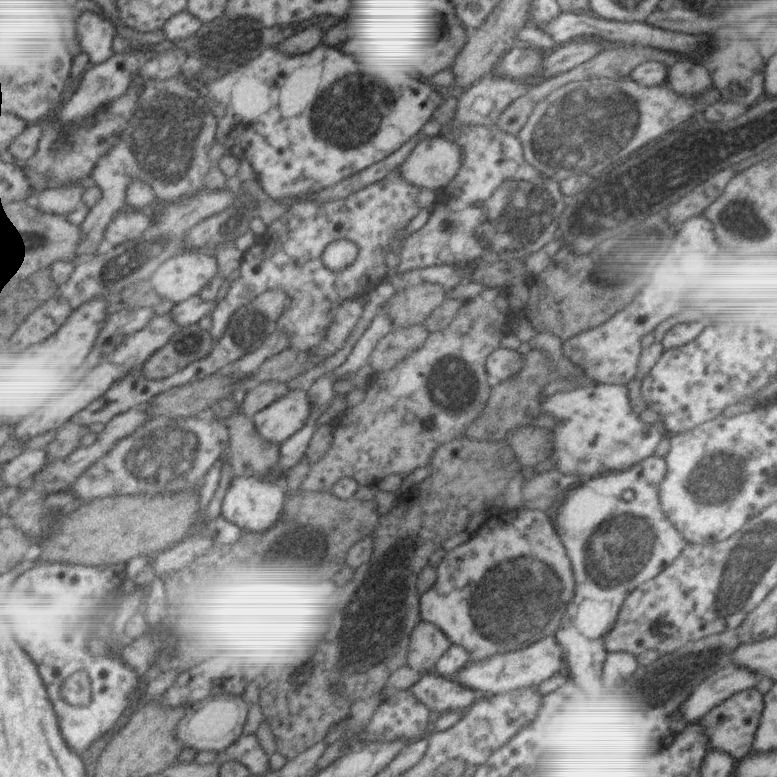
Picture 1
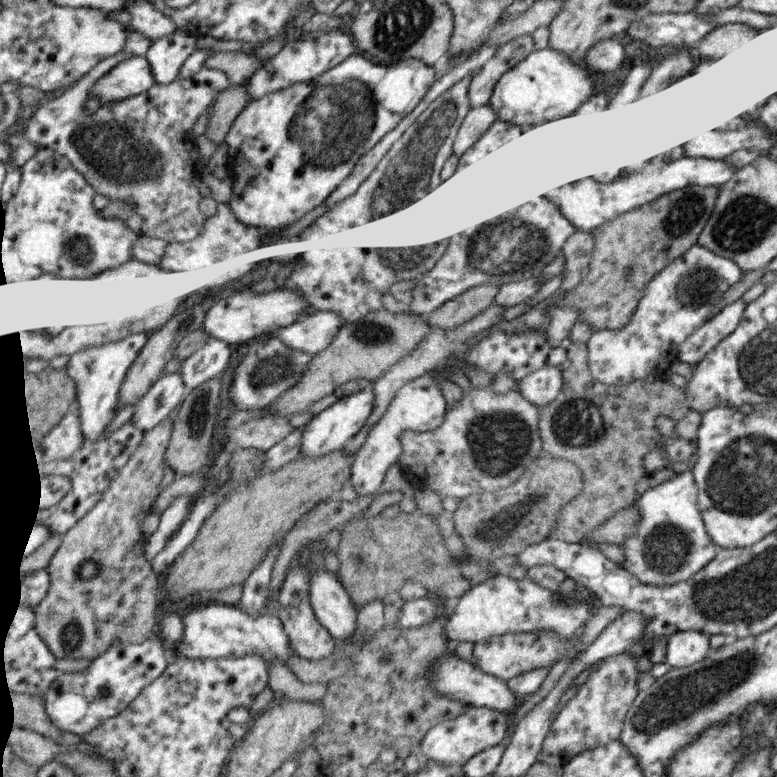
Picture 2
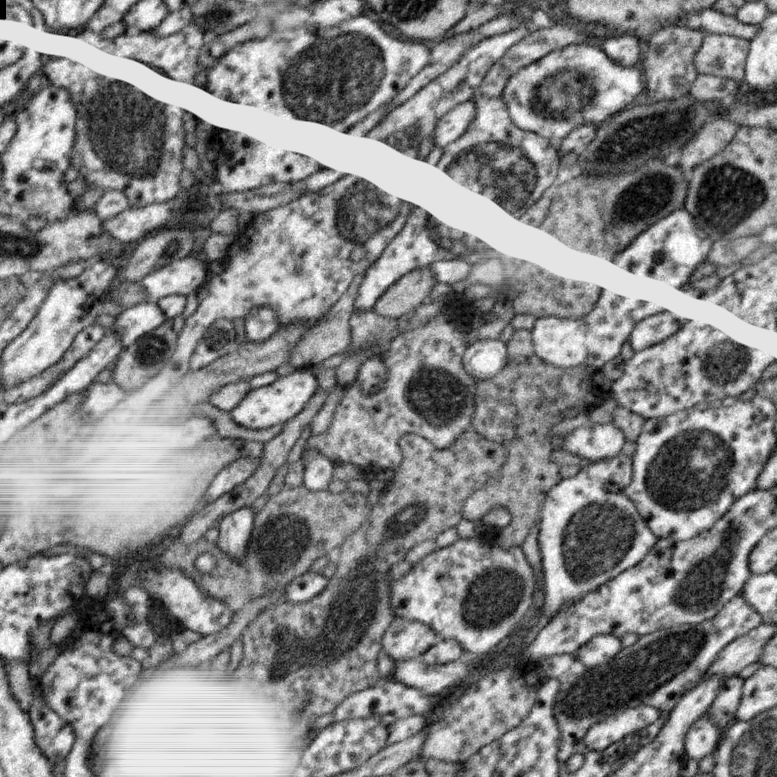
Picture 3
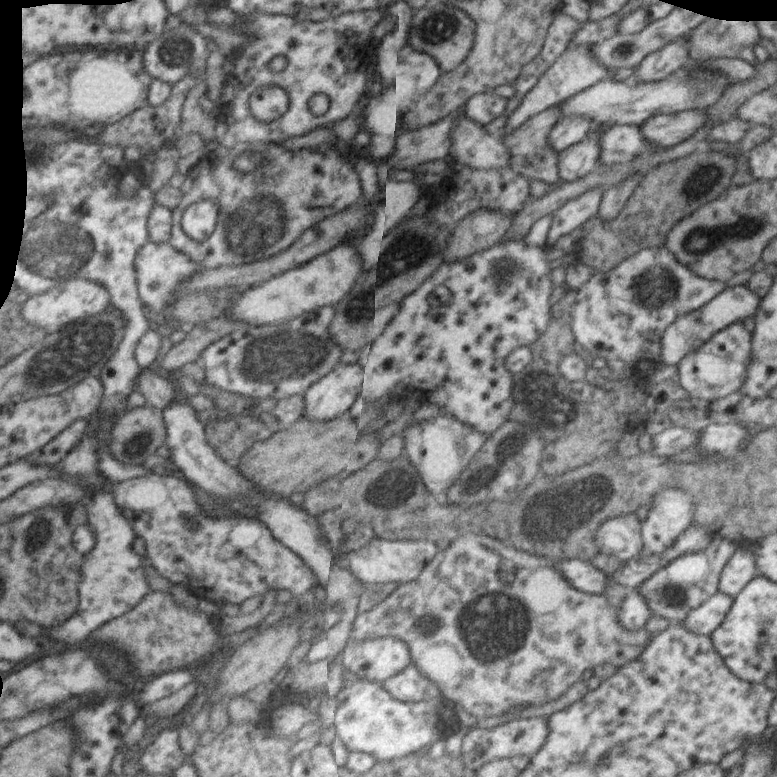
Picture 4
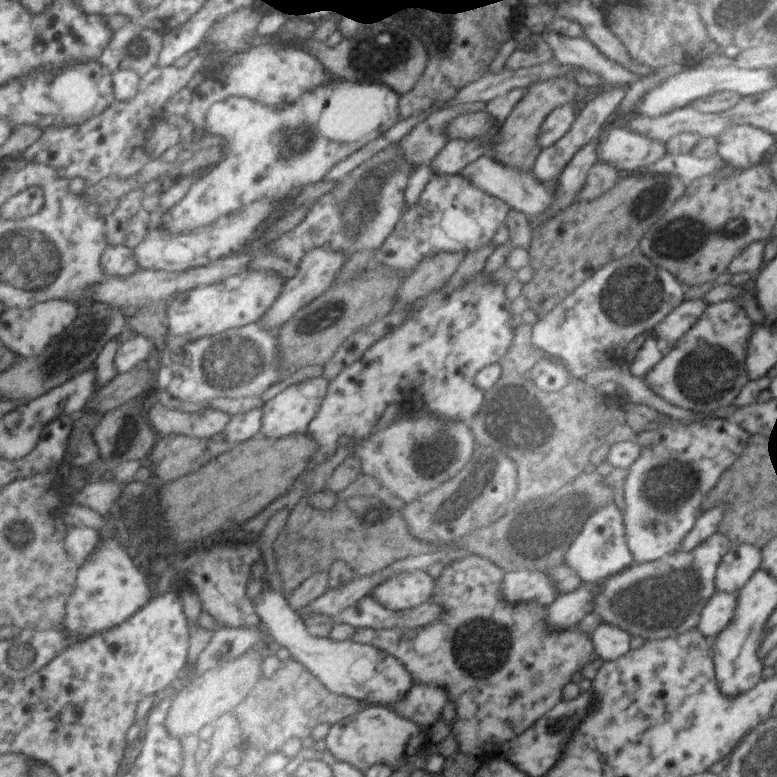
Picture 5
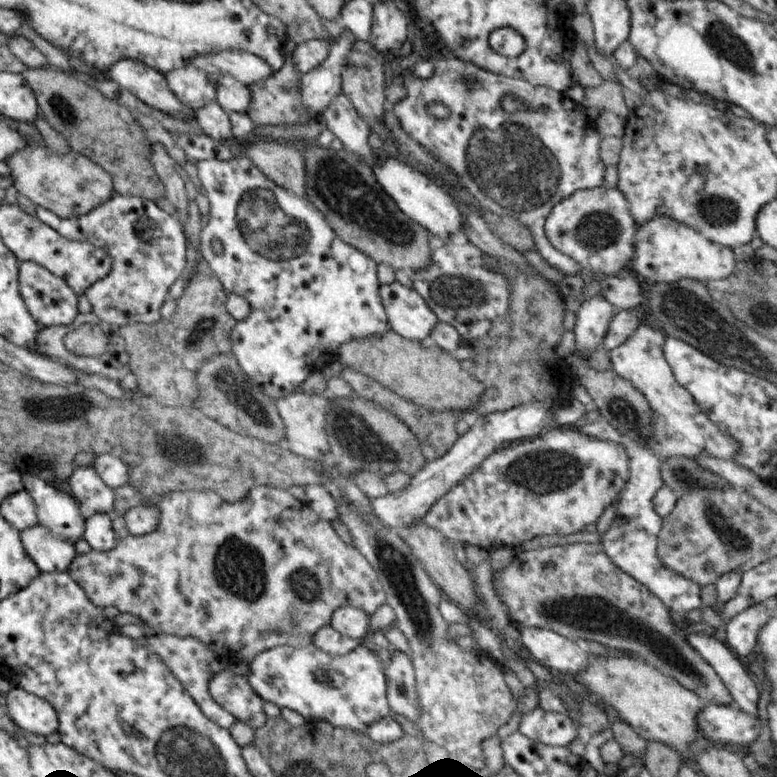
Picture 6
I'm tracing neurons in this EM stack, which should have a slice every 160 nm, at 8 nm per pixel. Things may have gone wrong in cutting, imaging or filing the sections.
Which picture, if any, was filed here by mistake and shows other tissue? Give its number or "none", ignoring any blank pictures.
none

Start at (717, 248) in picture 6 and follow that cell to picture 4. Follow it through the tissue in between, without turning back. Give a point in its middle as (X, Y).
(75, 300)

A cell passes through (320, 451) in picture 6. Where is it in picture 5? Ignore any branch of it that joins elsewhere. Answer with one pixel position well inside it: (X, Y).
(412, 457)

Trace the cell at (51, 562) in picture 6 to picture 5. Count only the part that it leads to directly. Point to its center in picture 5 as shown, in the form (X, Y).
(718, 611)

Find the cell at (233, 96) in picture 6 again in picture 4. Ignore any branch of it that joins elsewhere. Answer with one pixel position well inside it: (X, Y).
(569, 131)

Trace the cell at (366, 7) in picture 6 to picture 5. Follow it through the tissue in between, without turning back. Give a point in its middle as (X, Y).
(270, 153)

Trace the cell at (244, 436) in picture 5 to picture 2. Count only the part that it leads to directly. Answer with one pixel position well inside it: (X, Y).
(286, 452)

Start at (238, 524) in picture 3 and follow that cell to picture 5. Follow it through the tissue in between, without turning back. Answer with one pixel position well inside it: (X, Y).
(361, 672)

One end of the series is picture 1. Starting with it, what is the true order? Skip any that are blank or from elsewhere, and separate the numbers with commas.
1, 3, 2, 5, 4, 6

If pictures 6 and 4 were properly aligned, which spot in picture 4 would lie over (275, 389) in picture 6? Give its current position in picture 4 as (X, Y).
(476, 440)

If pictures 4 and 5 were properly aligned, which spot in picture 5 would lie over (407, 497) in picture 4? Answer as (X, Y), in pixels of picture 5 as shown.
(389, 521)

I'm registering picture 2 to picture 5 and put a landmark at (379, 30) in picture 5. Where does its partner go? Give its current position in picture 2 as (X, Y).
(410, 2)

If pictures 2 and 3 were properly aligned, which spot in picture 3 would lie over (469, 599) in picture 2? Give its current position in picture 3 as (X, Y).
(393, 574)

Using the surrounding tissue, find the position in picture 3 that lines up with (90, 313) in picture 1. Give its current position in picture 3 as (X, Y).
(65, 312)

